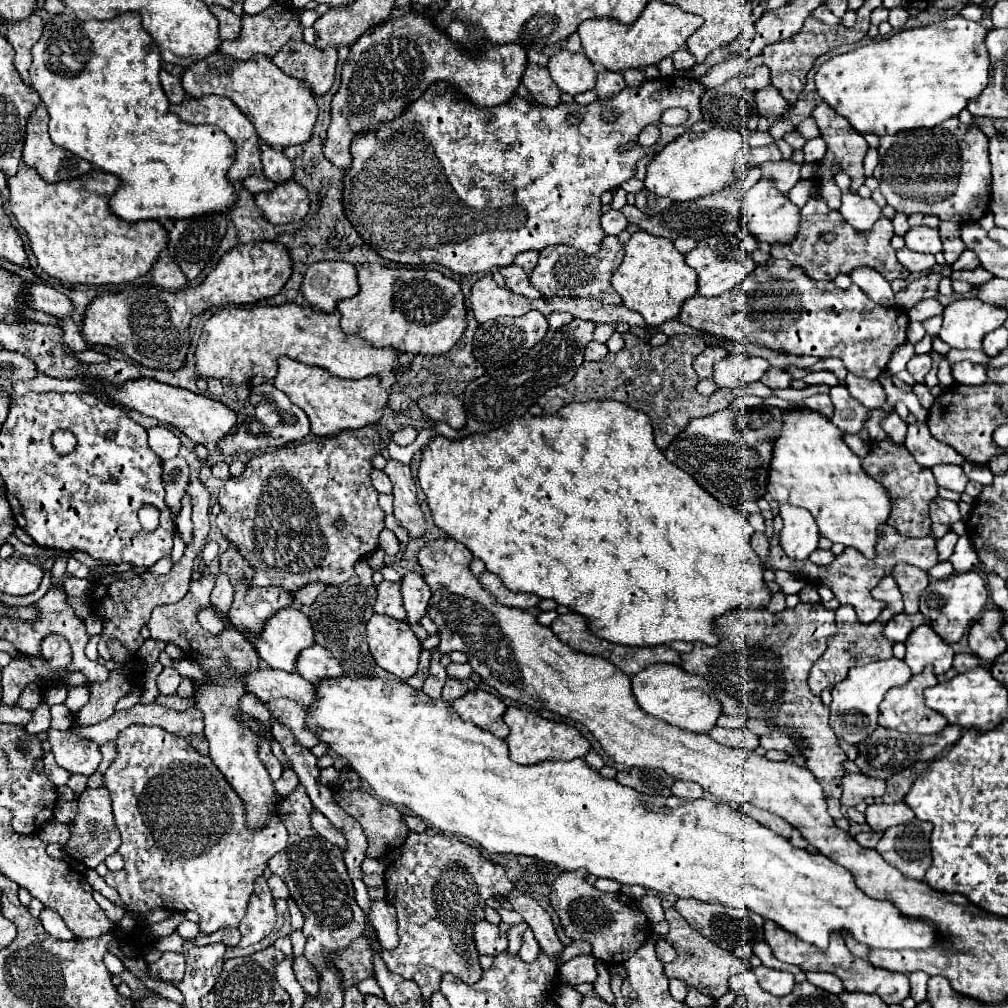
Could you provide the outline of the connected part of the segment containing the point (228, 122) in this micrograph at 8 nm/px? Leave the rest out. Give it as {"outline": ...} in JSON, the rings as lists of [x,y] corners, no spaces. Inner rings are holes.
{"outline":[[[208,95],[208,97],[200,97],[200,99],[192,99],[188,97],[188,101],[180,103],[180,105],[172,105],[170,111],[178,113],[180,119],[188,121],[188,123],[208,123],[208,125],[218,125],[234,143],[238,149],[236,161],[232,163],[230,171],[228,171],[228,179],[230,181],[242,181],[246,177],[250,177],[252,173],[262,173],[262,163],[260,163],[260,141],[258,141],[258,133],[252,127],[252,123],[240,113],[240,109],[236,109],[236,105],[232,105],[232,101],[228,101],[226,97],[216,97],[216,95]]]}

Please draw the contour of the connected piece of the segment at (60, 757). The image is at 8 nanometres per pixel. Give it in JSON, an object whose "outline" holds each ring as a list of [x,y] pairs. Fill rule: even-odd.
{"outline":[[[48,729],[48,741],[52,743],[52,753],[56,757],[56,763],[64,767],[68,773],[80,773],[88,777],[98,769],[102,761],[98,745],[90,739],[74,735],[70,729],[66,731]]]}

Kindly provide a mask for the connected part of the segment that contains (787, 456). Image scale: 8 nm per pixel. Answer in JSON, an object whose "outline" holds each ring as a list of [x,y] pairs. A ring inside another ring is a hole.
{"outline":[[[792,407],[782,415],[782,429],[772,447],[768,495],[778,503],[804,507],[816,519],[820,535],[832,543],[858,549],[866,559],[876,557],[876,529],[890,515],[886,489],[868,477],[860,459],[842,439],[842,431],[822,413]]]}

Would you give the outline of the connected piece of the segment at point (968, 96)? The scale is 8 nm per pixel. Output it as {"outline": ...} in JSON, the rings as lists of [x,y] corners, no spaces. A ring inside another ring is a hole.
{"outline":[[[960,15],[928,27],[898,31],[890,39],[876,39],[870,45],[828,59],[816,73],[816,91],[862,135],[894,135],[898,131],[910,131],[918,127],[936,127],[946,119],[958,117],[960,111],[966,109],[968,101],[976,99],[986,89],[990,73],[990,57],[984,45],[986,33],[986,27],[966,21]]]}

